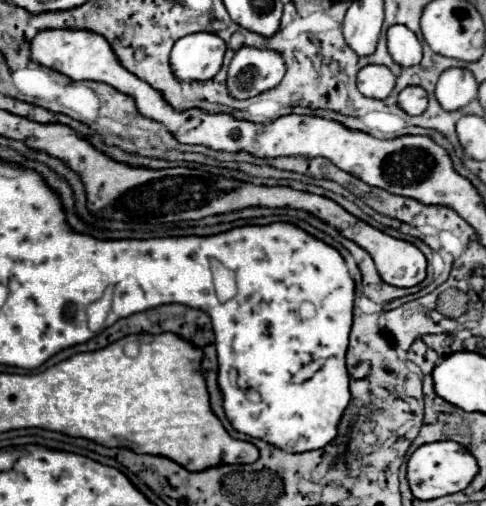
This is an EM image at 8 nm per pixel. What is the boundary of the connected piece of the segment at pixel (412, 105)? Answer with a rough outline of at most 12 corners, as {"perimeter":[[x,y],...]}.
{"perimeter":[[422,87],[398,93],[398,105],[408,115],[420,115],[428,99]]}

